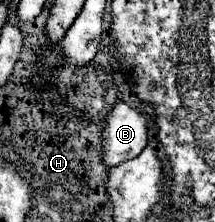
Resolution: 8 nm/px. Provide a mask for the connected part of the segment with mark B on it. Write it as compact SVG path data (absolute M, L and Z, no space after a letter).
M119 101L105 117L101 159L111 169L137 157L147 145L147 121L127 103Z

